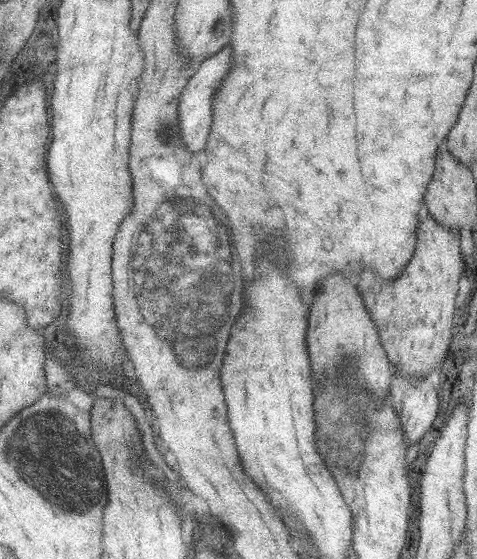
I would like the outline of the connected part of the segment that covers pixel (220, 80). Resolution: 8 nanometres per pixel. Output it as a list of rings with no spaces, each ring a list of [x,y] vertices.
[[[225,47],[221,52],[210,59],[202,62],[197,69],[197,73],[189,81],[186,89],[181,97],[181,128],[182,139],[189,147],[189,150],[200,156],[208,146],[210,131],[213,129],[213,121],[215,118],[215,109],[213,100],[219,89],[225,83],[225,79],[232,72],[232,62],[234,62],[234,49]]]

